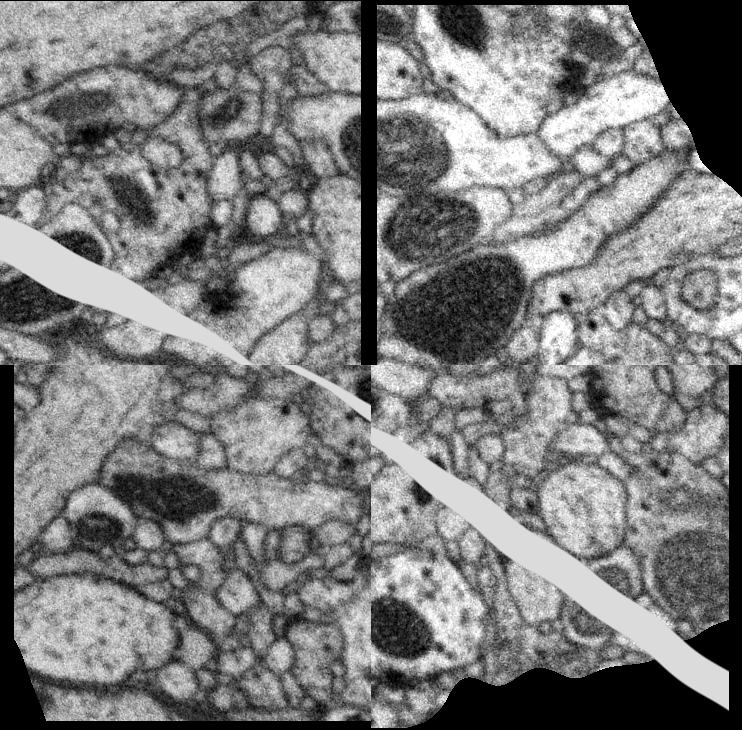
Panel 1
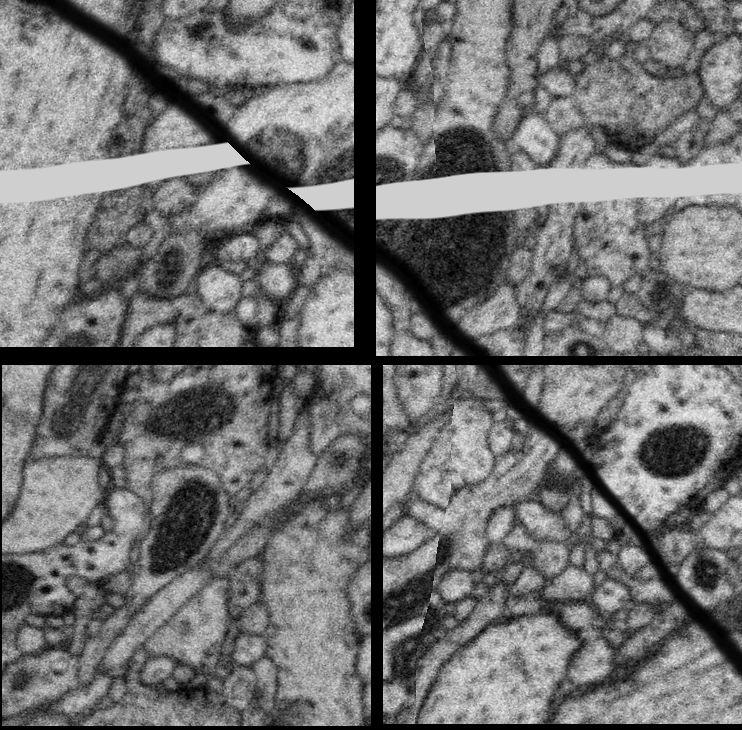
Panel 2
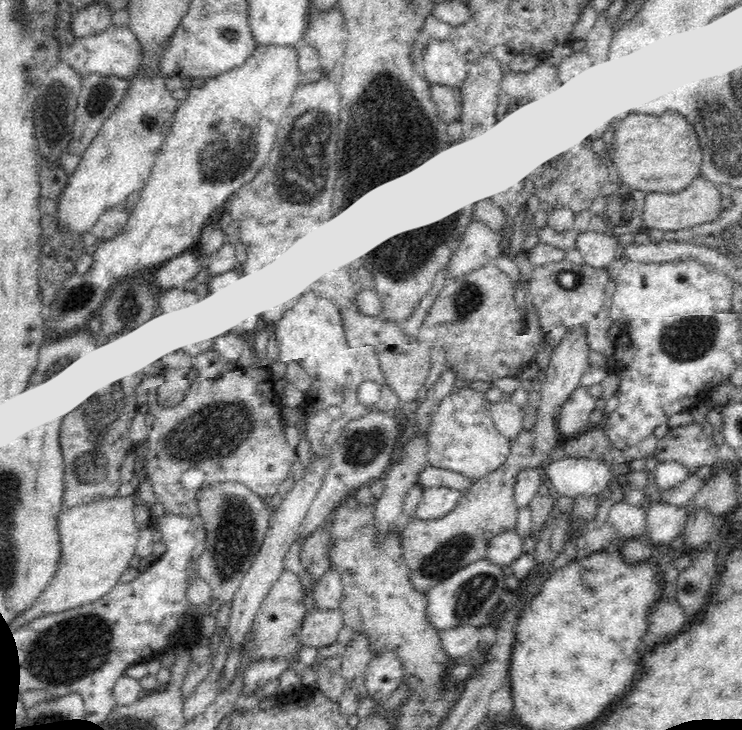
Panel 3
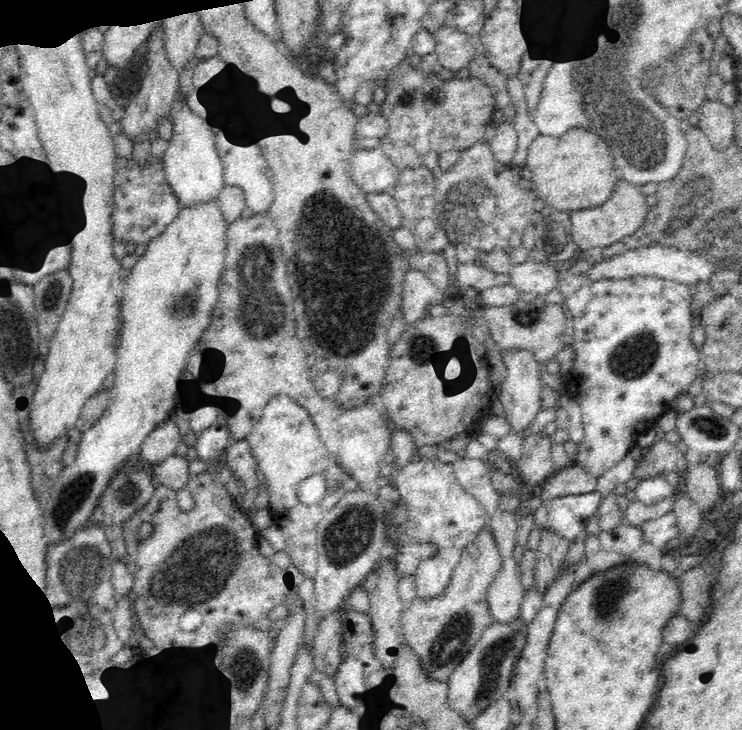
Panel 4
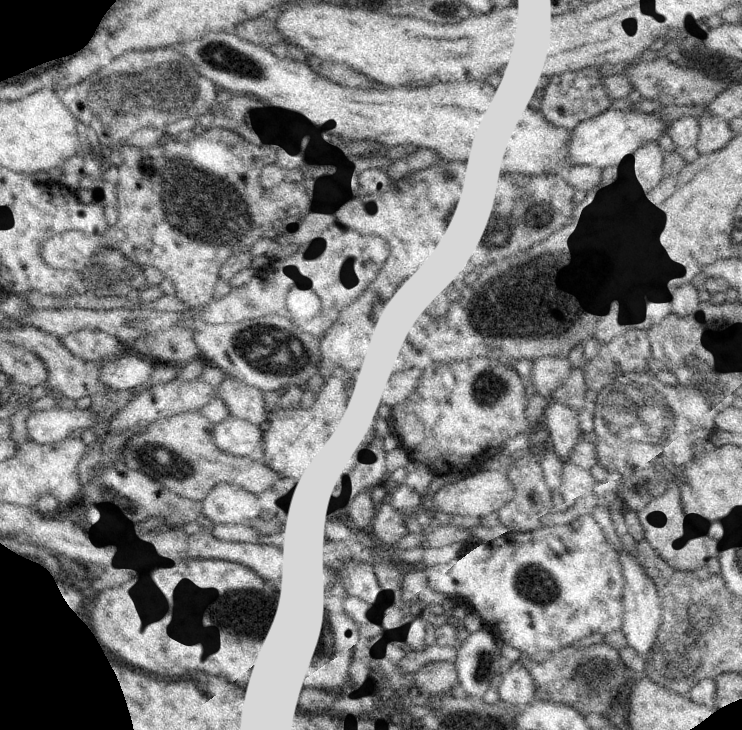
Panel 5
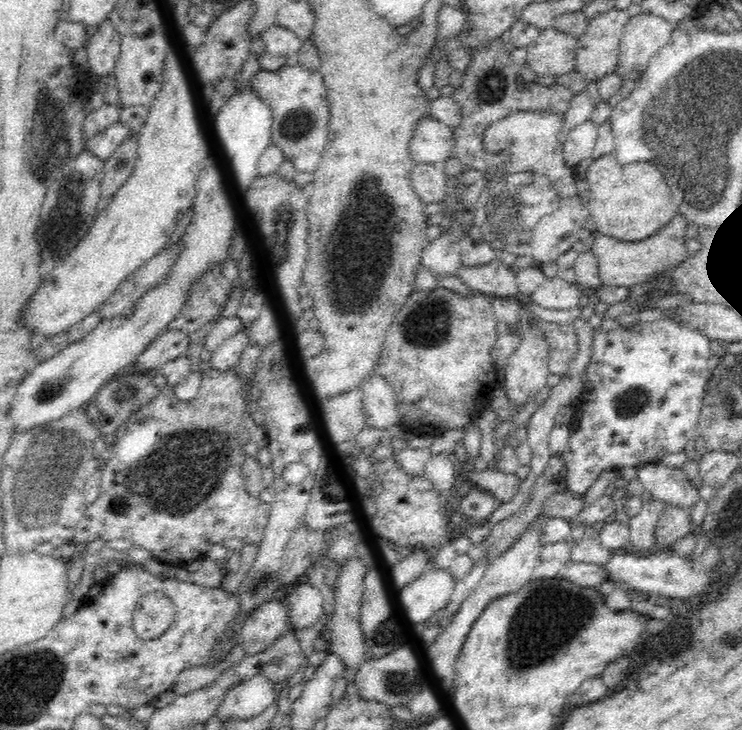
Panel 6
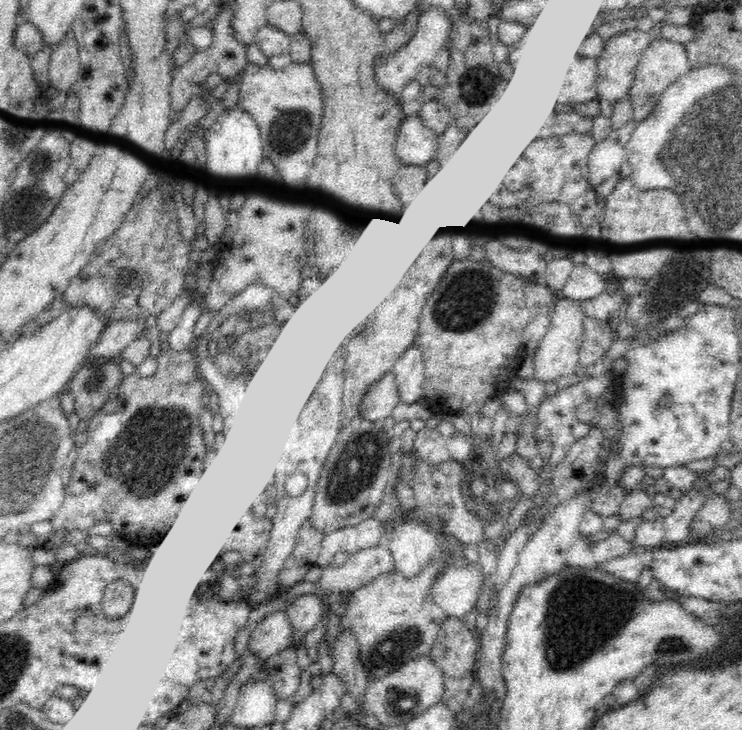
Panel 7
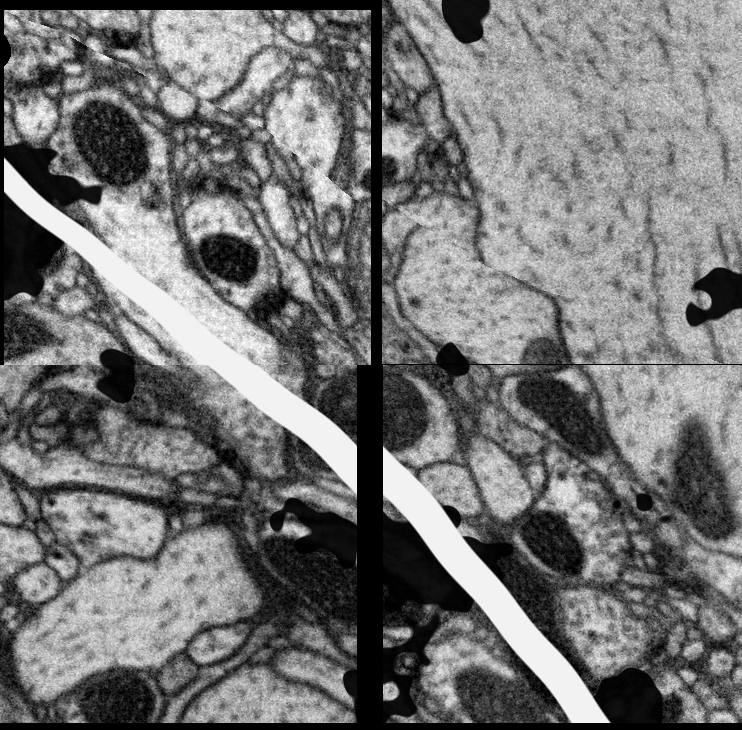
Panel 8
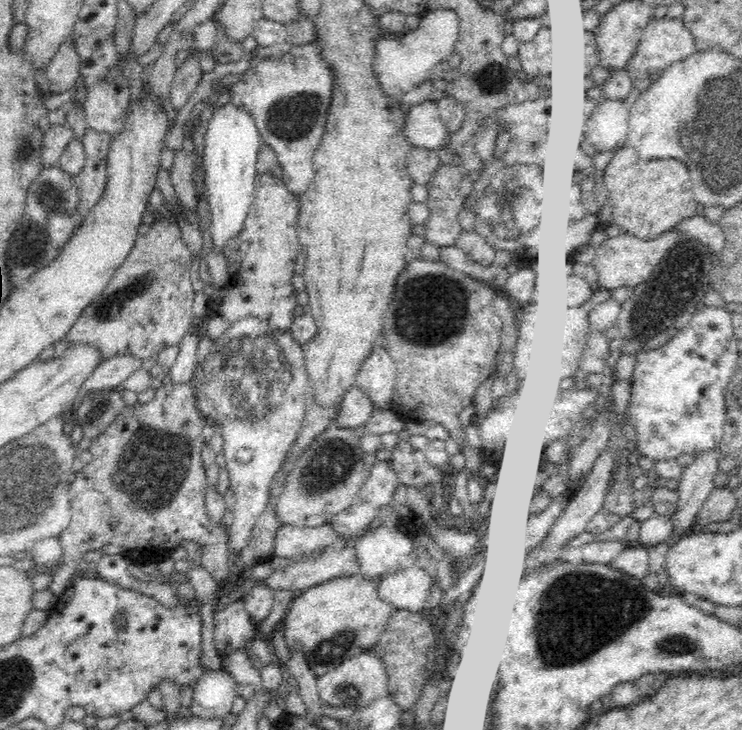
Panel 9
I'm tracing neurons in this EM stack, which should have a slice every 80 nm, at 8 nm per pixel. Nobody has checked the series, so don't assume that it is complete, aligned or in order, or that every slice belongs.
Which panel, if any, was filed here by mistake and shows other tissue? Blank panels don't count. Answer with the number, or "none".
8

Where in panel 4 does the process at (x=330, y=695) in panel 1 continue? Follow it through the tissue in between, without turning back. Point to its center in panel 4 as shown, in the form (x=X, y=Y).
(x=662, y=458)

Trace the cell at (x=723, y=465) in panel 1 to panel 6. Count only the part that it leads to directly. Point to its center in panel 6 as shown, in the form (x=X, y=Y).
(x=644, y=36)

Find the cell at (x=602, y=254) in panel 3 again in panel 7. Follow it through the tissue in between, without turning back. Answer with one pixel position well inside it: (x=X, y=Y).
(x=583, y=284)

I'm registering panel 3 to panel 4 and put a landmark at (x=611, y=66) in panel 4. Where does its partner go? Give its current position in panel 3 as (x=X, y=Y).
(x=697, y=19)

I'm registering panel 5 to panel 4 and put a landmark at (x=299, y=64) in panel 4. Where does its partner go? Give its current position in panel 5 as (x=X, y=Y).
(x=736, y=218)

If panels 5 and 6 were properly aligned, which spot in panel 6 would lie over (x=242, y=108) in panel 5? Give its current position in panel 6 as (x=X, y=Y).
(x=113, y=391)

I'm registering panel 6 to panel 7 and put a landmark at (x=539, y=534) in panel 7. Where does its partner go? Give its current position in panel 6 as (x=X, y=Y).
(x=511, y=543)

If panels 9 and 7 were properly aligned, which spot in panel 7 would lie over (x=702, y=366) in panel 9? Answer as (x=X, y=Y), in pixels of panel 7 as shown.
(x=705, y=368)

